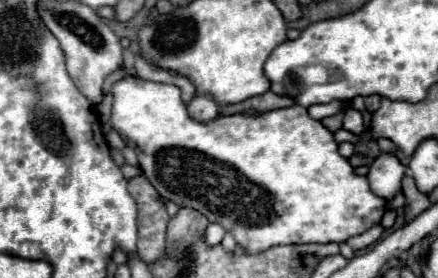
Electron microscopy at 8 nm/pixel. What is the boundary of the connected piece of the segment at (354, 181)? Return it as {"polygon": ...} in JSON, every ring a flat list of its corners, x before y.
{"polygon":[[124,77,124,79,120,79,120,81,116,81,112,85,112,95,114,95,114,103,112,103,110,125,112,125,112,129,116,129,128,141,128,145,138,147,140,167,142,167,146,179,160,193,160,197,172,199,180,207,192,207,192,209,200,211,202,215,208,217,210,223,212,221,220,223,226,231,234,233,238,245,242,245,248,253,260,253,260,251,266,251,266,249,270,249,274,245,292,245,292,243,332,243,332,241,334,243,344,243,348,237,360,235,366,229,370,229,372,225,382,221,386,201,376,197,370,191,366,177,356,175,352,165,348,163,348,159,344,159,338,153,338,143,334,141,334,135,320,121,312,119,308,115,308,111,304,107,300,107,300,105,292,105,288,109,266,111,262,115,230,115,230,117,218,117,218,119,214,119,210,123,198,123,188,115,188,109,182,103,182,97,180,97,180,87,176,87,176,85,156,83,156,81,148,81,148,79,140,79,140,77]]}

